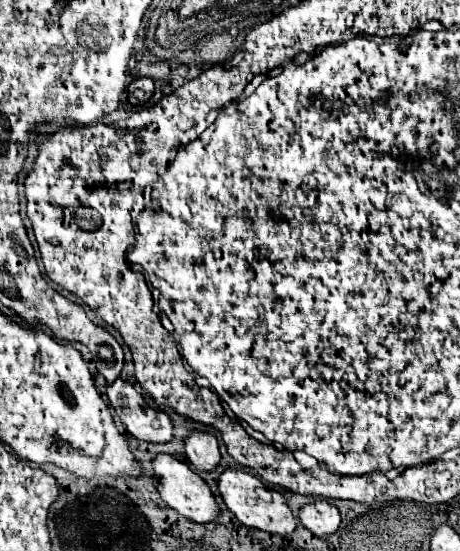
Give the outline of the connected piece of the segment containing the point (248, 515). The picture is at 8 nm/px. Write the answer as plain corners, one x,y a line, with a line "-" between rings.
224,469
222,475
218,477
218,491
222,495
222,501
224,505
236,515
236,519
246,525
246,527
254,527
254,529
260,529
260,531
268,531
268,533
280,533
280,535
288,535
294,531
296,527
296,519
286,503
286,499
266,487
256,475
252,473
246,473
246,471
230,471
230,469

